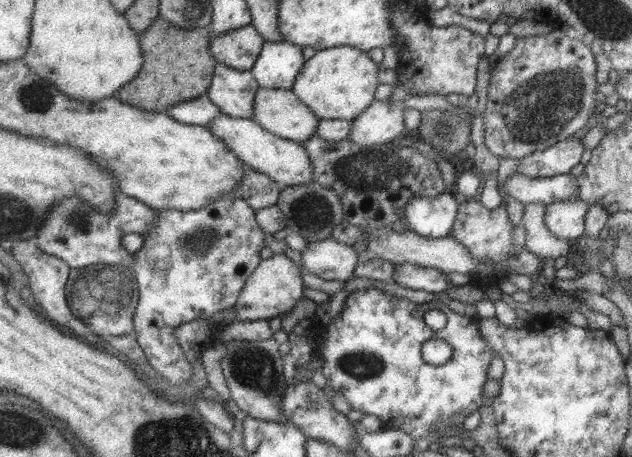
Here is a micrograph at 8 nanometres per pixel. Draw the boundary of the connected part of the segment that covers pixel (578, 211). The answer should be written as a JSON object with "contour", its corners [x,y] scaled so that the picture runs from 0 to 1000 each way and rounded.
{"contour":[[[918,435],[903,442],[899,438],[875,442],[864,449],[861,492],[881,523],[908,530],[921,516],[924,473],[932,468],[932,462],[934,451]]]}

